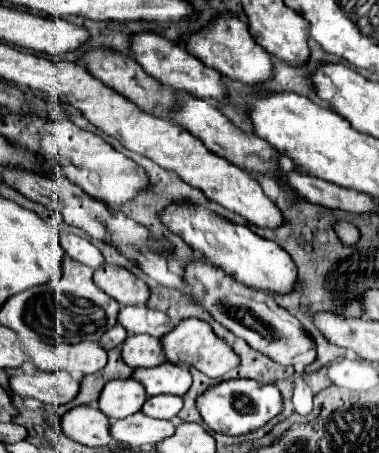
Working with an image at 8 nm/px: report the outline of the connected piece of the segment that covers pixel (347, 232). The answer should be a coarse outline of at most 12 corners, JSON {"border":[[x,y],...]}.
{"border":[[339,222],[337,236],[343,244],[355,244],[359,232],[347,222]]}

